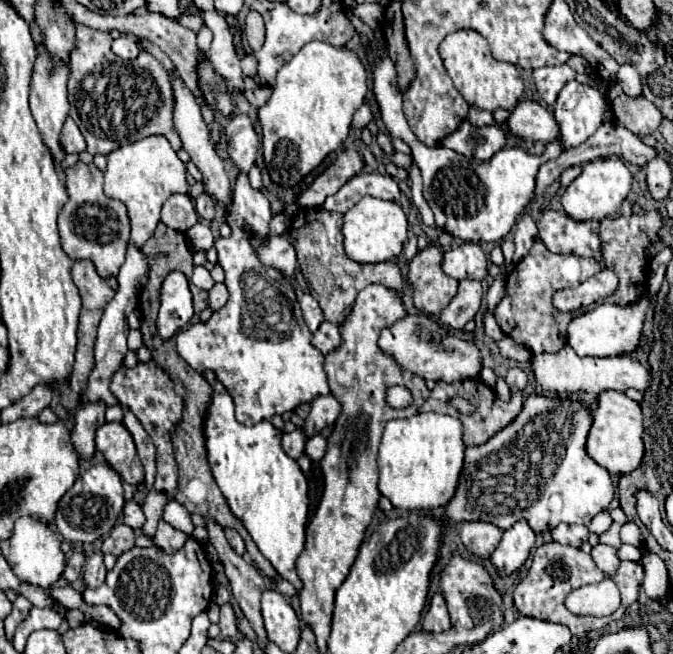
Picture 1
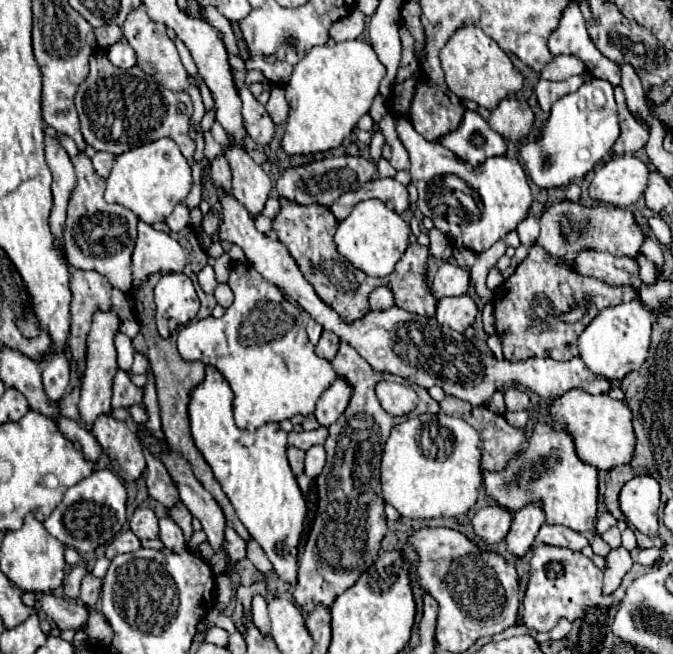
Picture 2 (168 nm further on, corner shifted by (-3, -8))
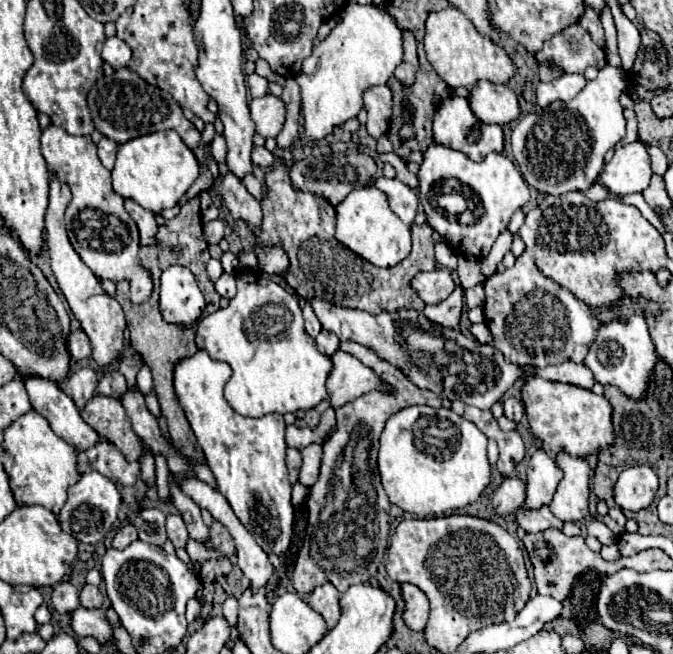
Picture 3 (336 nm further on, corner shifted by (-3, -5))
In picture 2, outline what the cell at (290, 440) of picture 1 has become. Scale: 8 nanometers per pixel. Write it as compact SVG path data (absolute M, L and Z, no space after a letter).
M288 447L288 461L290 461L294 475L300 475L304 471L304 457L306 457L306 453L302 449Z

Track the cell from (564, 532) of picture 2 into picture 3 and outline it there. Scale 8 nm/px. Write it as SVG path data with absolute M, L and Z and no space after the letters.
M542 506L540 510L524 510L520 508L516 512L516 518L518 518L518 524L526 530L526 532L544 532L544 530L550 530L550 528L556 528L556 530L562 530L564 522L558 520L548 506Z

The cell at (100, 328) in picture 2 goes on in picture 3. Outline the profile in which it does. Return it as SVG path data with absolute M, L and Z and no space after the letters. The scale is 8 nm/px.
M52 174L50 178L50 196L48 196L48 208L46 208L46 242L48 242L48 252L50 252L50 262L52 262L52 272L58 280L60 290L64 292L72 314L76 316L76 320L80 322L82 330L86 332L90 346L92 346L92 354L90 358L102 368L102 366L110 366L120 350L122 350L122 332L126 328L126 320L124 320L124 312L120 308L120 304L116 302L116 298L108 296L102 286L100 280L90 272L90 268L80 260L80 256L76 254L76 250L72 248L68 234L66 234L66 226L64 226L64 212L68 208L68 202L72 200L72 192L68 190L66 182L60 182L56 178L56 174Z

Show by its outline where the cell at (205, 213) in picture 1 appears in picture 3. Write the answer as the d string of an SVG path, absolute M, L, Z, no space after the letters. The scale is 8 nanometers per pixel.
M210 220L204 222L204 238L208 244L218 244L224 236L224 222L222 220Z

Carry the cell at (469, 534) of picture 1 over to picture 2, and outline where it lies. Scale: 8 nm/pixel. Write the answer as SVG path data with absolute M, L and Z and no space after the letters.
M490 503L474 515L472 525L484 541L500 543L512 525L512 511L498 503Z

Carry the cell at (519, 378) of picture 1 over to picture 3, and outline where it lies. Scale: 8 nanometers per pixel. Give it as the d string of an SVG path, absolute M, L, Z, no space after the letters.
M508 398L504 400L504 416L510 420L520 420L524 416L524 404L518 398Z

